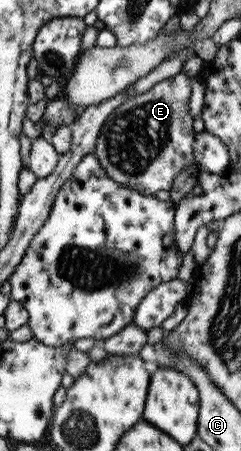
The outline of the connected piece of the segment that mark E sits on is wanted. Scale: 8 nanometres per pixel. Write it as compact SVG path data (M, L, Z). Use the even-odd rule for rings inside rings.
M179 72L173 77L158 81L146 92L124 100L108 114L99 128L93 153L110 179L146 196L154 196L156 191L169 191L174 176L194 164L192 143L195 132L187 106L190 94L190 78Z

